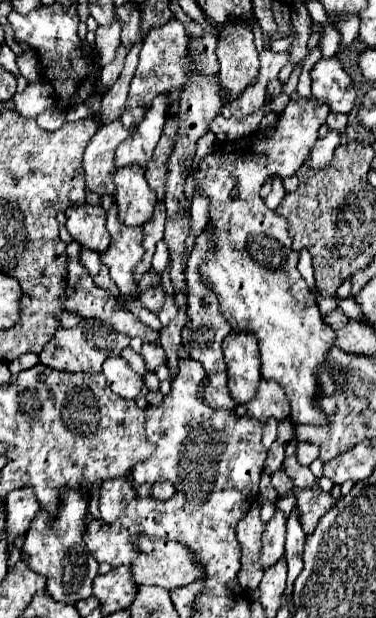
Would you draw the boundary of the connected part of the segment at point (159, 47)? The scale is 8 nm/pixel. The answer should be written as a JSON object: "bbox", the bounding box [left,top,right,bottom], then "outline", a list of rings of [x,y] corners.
{"bbox":[121,18,191,128],"outline":[[[171,18],[165,26],[151,30],[145,38],[145,44],[139,54],[139,64],[135,70],[135,76],[129,86],[129,96],[125,102],[125,110],[121,114],[123,126],[131,128],[139,124],[149,110],[155,96],[179,90],[183,88],[183,82],[187,80],[187,70],[191,70],[191,62],[187,62],[187,34],[183,30],[183,24],[175,18]]]}

